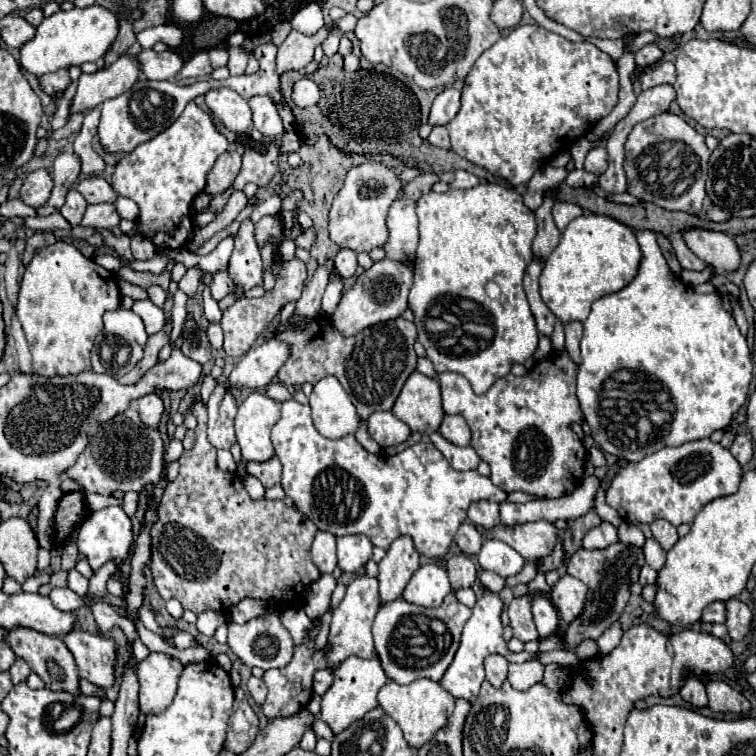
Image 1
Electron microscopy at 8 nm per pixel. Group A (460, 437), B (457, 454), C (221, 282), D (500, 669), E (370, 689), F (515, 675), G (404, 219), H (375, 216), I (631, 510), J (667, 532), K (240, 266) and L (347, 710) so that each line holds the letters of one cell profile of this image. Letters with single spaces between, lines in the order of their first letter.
A
B
C
D
E L
F
G
H
I
J
K

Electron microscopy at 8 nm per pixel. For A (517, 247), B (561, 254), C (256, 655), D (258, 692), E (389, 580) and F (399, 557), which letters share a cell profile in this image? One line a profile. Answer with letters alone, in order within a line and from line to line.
A
B
C
D
E F

